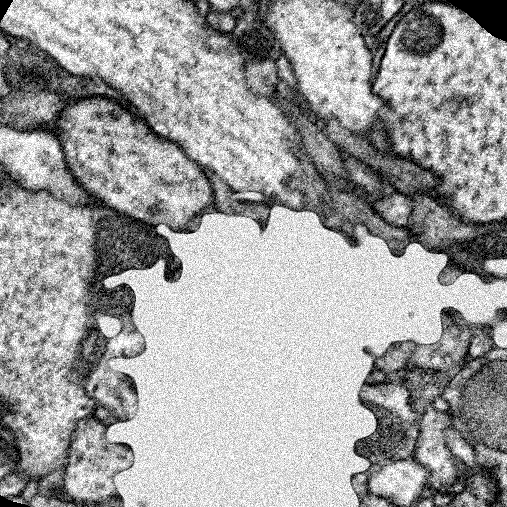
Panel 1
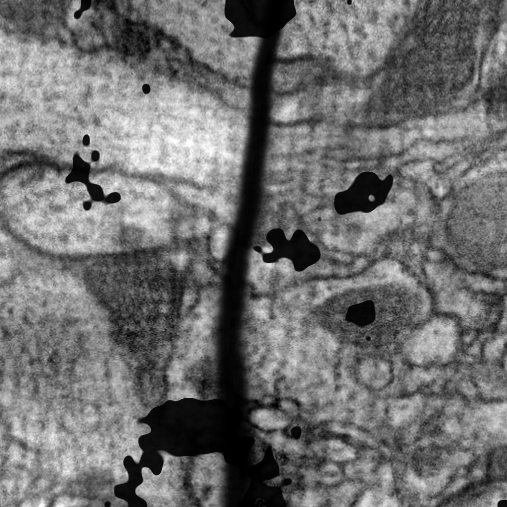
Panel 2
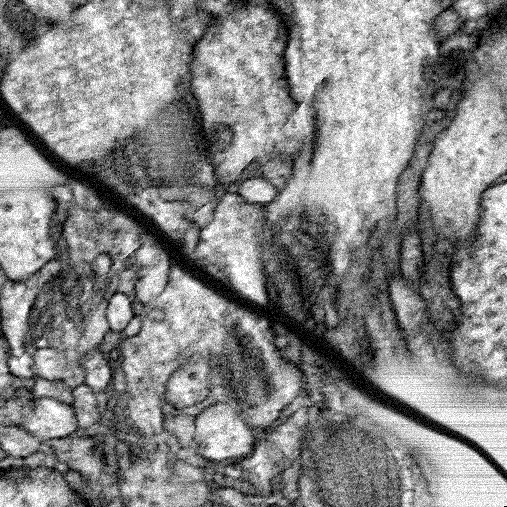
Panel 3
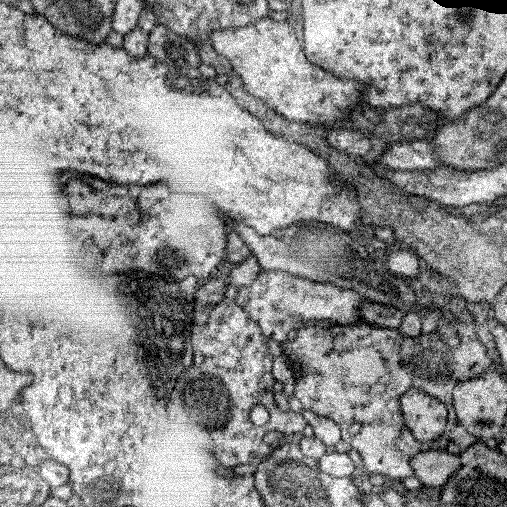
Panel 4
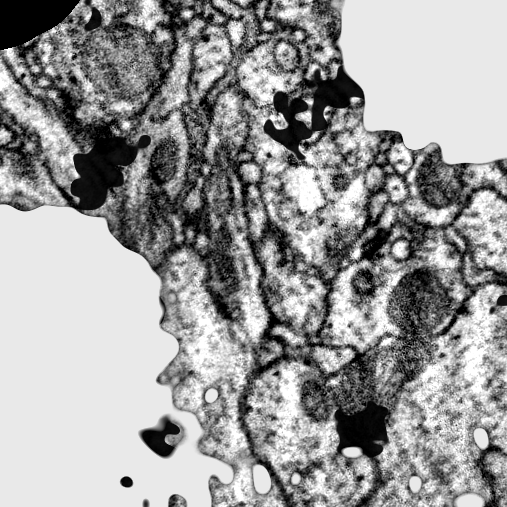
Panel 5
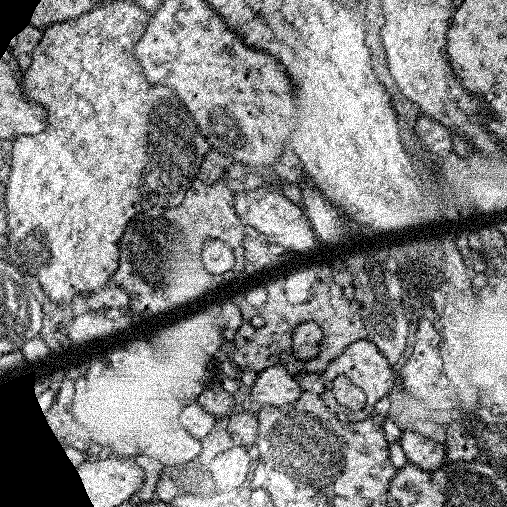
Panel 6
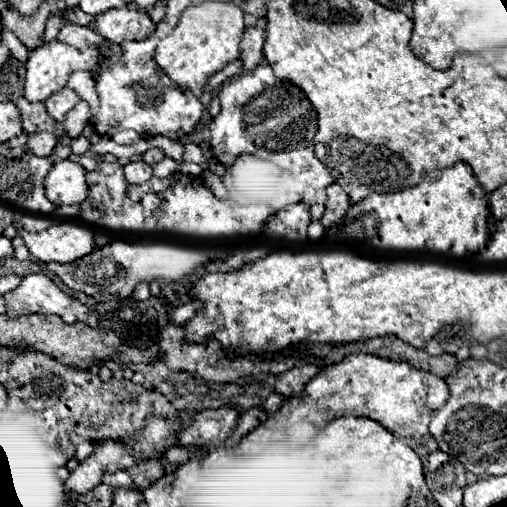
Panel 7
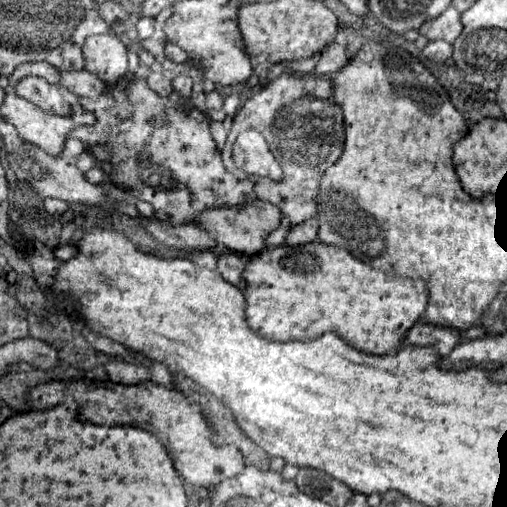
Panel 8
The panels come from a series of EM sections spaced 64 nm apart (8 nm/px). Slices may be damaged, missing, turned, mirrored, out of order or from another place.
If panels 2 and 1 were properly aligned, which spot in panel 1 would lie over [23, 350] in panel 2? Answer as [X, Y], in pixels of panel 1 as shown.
[11, 257]

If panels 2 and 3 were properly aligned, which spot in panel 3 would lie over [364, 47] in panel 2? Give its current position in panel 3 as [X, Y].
[478, 355]

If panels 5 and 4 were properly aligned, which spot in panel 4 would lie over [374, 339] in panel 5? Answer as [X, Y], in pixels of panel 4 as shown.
[198, 343]

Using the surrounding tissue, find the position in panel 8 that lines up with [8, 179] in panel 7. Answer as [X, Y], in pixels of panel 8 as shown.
[54, 14]

